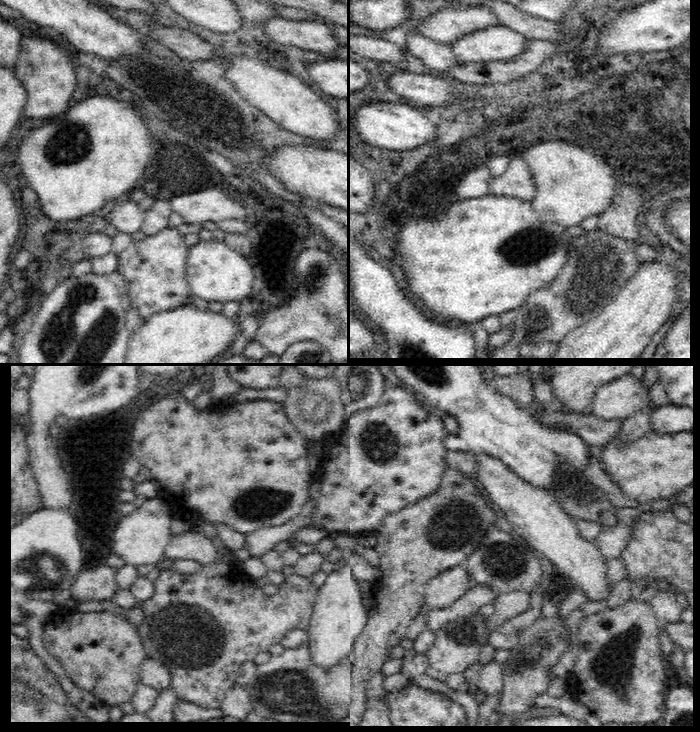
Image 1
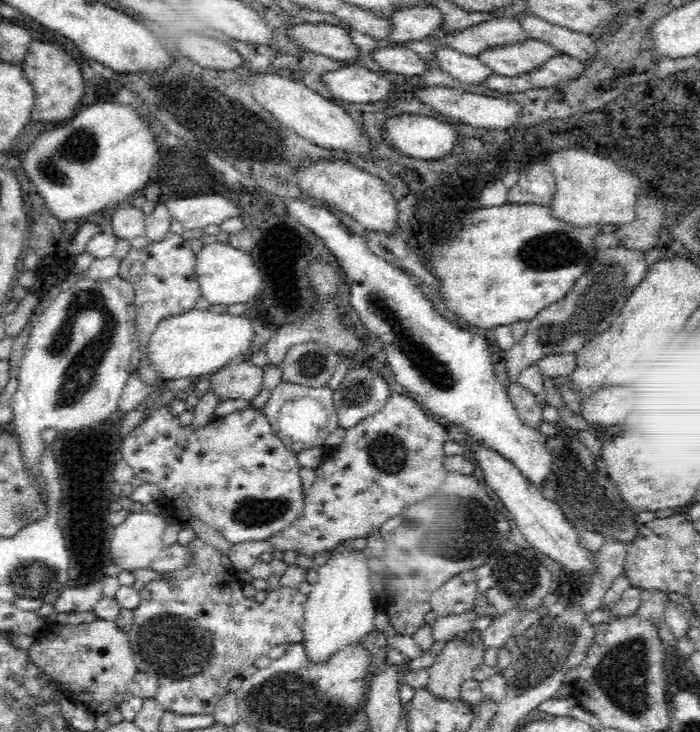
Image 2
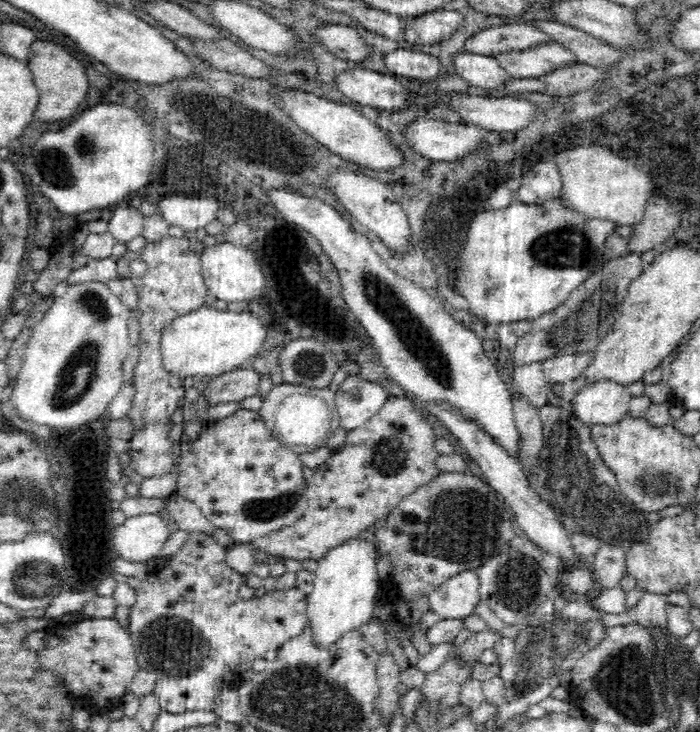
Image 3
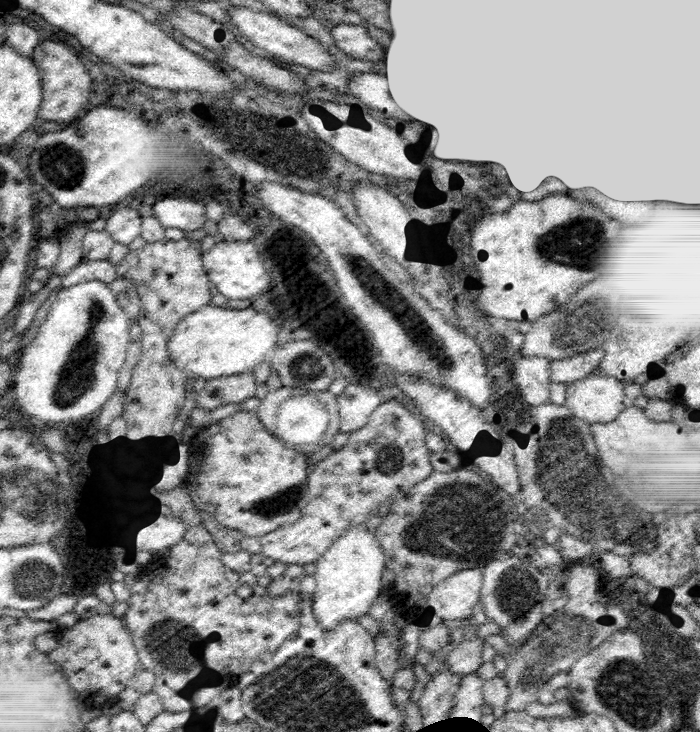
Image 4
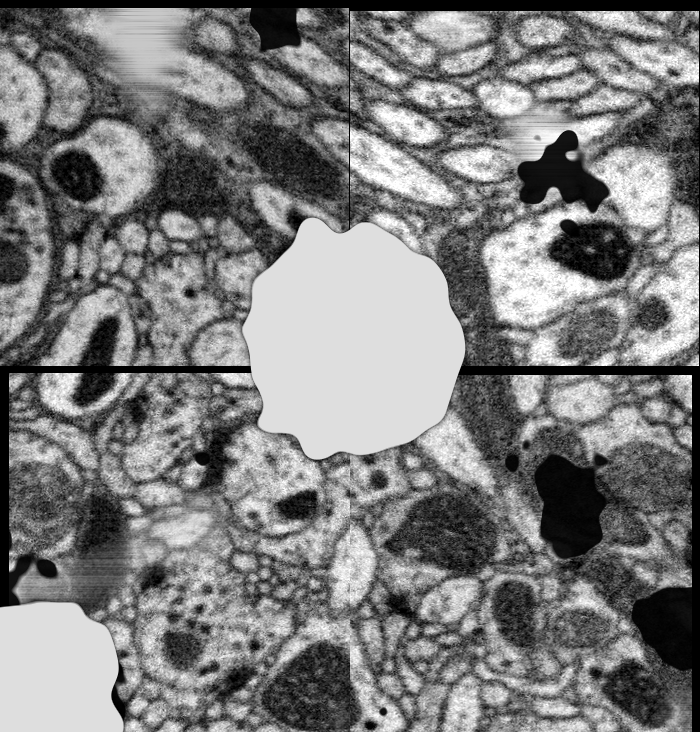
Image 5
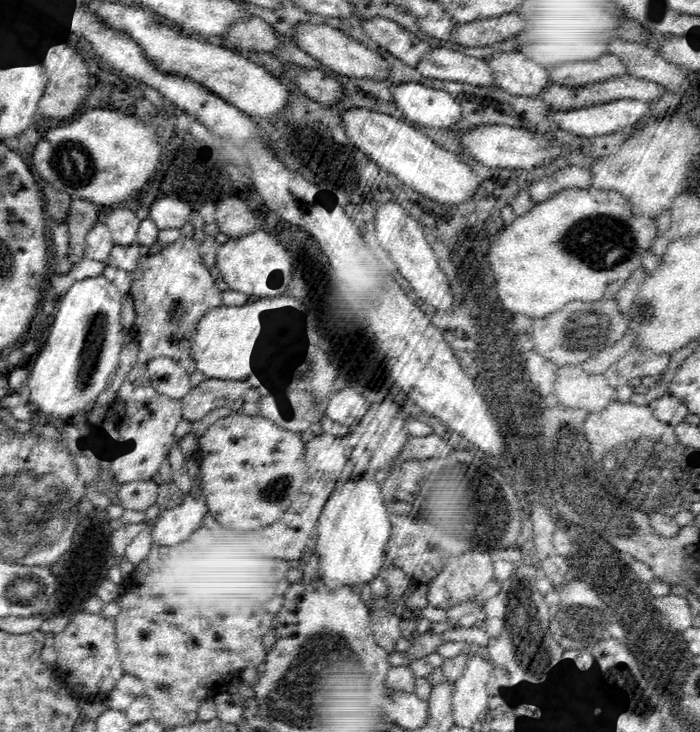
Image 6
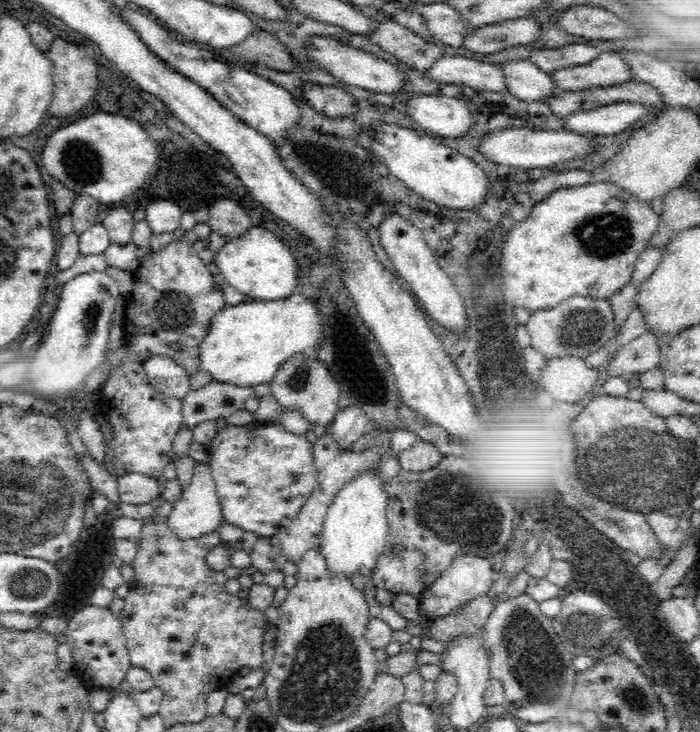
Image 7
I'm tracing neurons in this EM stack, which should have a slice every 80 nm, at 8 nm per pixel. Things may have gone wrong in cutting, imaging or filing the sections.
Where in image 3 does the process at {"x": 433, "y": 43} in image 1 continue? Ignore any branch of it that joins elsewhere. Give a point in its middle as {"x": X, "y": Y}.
{"x": 483, "y": 73}

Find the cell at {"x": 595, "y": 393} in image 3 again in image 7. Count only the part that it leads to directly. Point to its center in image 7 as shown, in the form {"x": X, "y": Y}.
{"x": 569, "y": 381}

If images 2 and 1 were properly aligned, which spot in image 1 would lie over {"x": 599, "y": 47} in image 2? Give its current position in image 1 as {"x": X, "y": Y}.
{"x": 589, "y": 38}

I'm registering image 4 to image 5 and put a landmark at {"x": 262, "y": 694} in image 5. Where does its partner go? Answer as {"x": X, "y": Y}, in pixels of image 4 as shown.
{"x": 257, "y": 694}

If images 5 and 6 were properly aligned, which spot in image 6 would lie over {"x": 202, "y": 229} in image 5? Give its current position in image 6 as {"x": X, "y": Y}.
{"x": 203, "y": 215}

